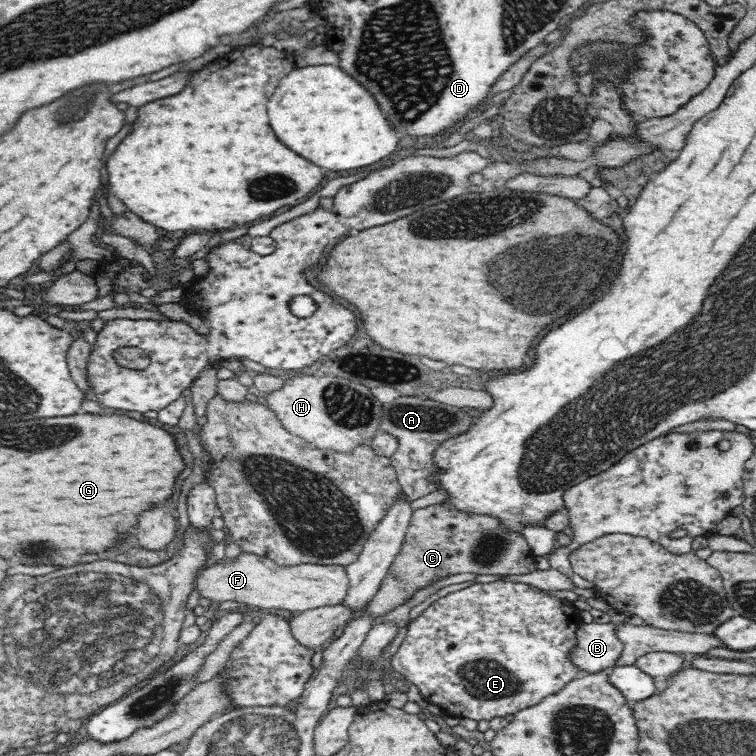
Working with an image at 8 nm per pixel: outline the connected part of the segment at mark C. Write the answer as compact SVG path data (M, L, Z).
M450 503L414 509L400 551L378 592L368 601L368 613L374 618L386 615L404 605L417 591L456 574L531 574L539 570L534 565L534 558L525 536L506 529L496 517L458 511Z

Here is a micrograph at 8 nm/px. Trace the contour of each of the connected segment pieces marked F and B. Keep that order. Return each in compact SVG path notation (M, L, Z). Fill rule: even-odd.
M242 552L237 558L228 558L198 572L194 586L200 598L213 602L236 601L260 610L288 610L296 614L314 608L342 603L349 590L349 577L345 566L298 564L280 566L272 560Z
M612 622L608 624L582 624L576 633L577 640L569 652L572 664L584 674L595 674L600 670L611 669L619 662L623 643L617 637Z

